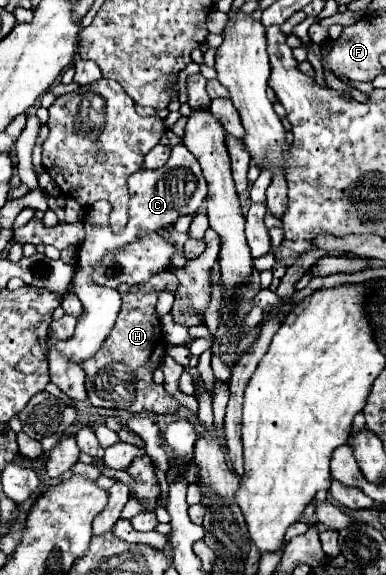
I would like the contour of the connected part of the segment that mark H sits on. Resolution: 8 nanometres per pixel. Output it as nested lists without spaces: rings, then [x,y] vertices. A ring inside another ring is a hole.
[[[165,270],[149,284],[137,284],[137,286],[127,286],[121,284],[119,294],[123,298],[123,308],[119,312],[119,320],[115,322],[111,334],[103,342],[101,350],[83,362],[83,370],[87,374],[87,396],[93,406],[103,406],[103,408],[123,408],[131,412],[143,412],[151,410],[157,414],[171,414],[177,410],[179,402],[171,398],[163,386],[157,386],[153,382],[153,370],[159,366],[165,354],[165,338],[161,330],[161,322],[155,316],[155,304],[157,296],[162,290],[170,290],[175,293],[177,290],[177,276],[173,270]],[[113,362],[123,364],[123,366],[113,366]]]

